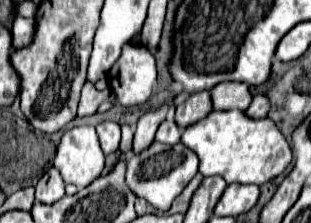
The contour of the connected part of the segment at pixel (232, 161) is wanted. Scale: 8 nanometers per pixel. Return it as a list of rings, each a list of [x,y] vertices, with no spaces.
[[[238,109],[212,111],[200,123],[194,123],[188,129],[184,129],[182,143],[198,155],[200,173],[204,177],[220,175],[228,185],[232,183],[264,185],[282,175],[294,159],[290,143],[270,117],[250,119],[246,113]]]

